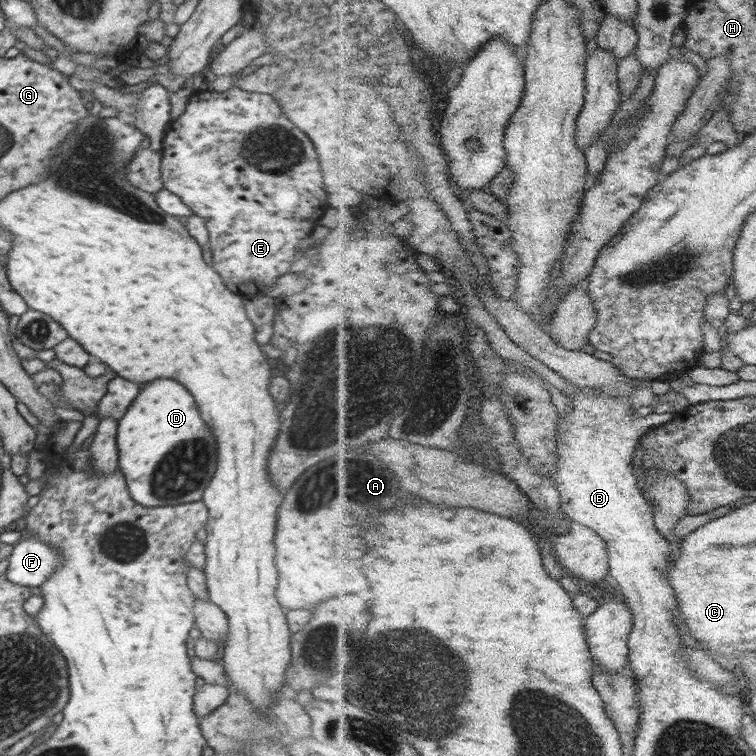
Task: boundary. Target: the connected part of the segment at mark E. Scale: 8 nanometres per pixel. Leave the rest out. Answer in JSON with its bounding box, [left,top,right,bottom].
[161,86,339,298]

